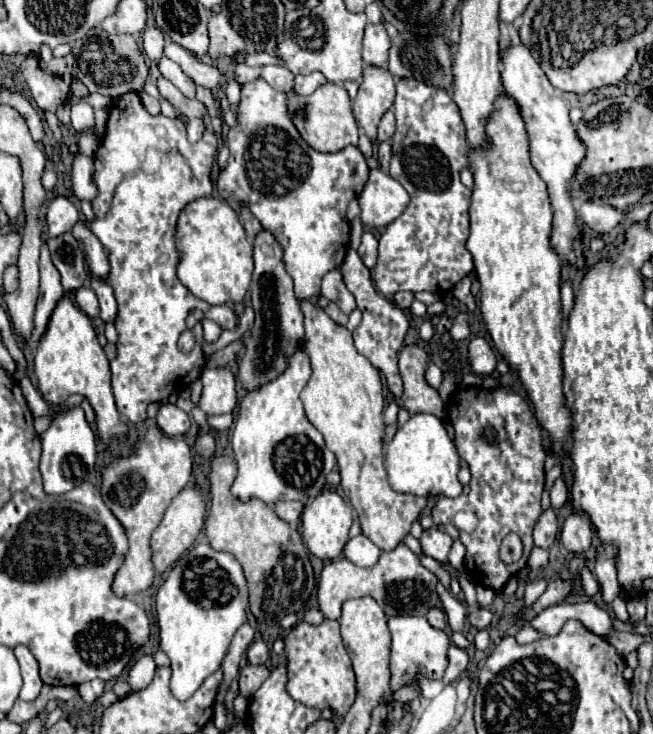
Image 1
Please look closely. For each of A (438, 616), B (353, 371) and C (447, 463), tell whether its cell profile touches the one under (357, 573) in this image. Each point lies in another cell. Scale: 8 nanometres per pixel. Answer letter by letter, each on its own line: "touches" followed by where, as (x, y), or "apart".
A: touches (431, 608)
B: touches (393, 548)
C: apart

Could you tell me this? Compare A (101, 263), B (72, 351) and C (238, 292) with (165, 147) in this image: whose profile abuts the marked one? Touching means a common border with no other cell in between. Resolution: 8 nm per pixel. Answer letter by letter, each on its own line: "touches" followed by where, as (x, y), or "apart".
A: touches (103, 247)
B: touches (113, 395)
C: touches (178, 259)

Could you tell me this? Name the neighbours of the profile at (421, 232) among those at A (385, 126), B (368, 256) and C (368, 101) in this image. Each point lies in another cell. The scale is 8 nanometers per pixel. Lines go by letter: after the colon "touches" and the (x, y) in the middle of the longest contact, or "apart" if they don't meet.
A: touches (395, 123)
B: touches (377, 252)
C: touches (395, 93)

